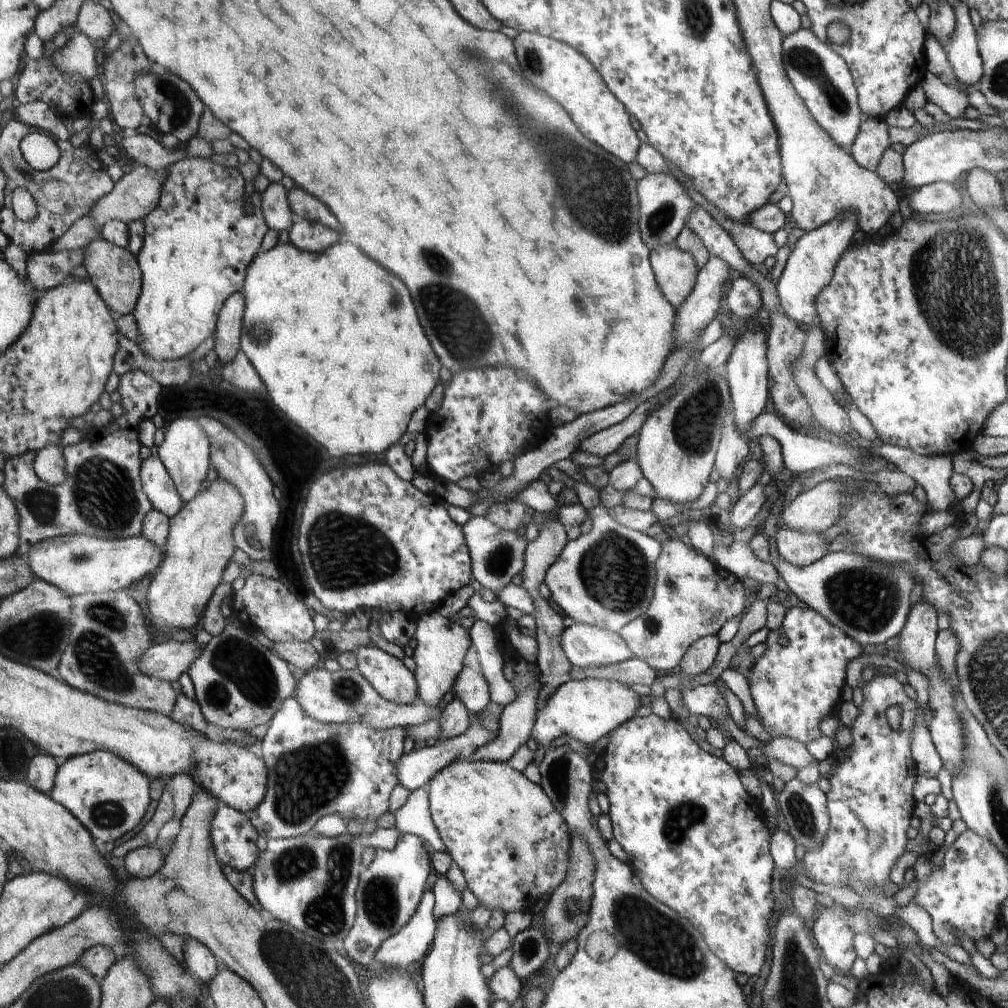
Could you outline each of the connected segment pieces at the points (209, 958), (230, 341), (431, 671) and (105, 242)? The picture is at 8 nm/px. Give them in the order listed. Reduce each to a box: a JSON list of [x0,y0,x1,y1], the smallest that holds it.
[[183,938,222,984],[213,290,246,365],[410,611,472,707],[85,238,142,316]]

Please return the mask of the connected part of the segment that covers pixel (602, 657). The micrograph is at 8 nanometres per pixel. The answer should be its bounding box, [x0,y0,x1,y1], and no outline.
[561,623,634,667]

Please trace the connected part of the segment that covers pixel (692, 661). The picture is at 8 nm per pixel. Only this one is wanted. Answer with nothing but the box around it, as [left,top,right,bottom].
[679,635,719,676]

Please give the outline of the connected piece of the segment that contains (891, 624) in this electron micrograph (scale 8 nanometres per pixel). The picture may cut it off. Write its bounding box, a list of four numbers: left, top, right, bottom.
[774,548,915,646]

